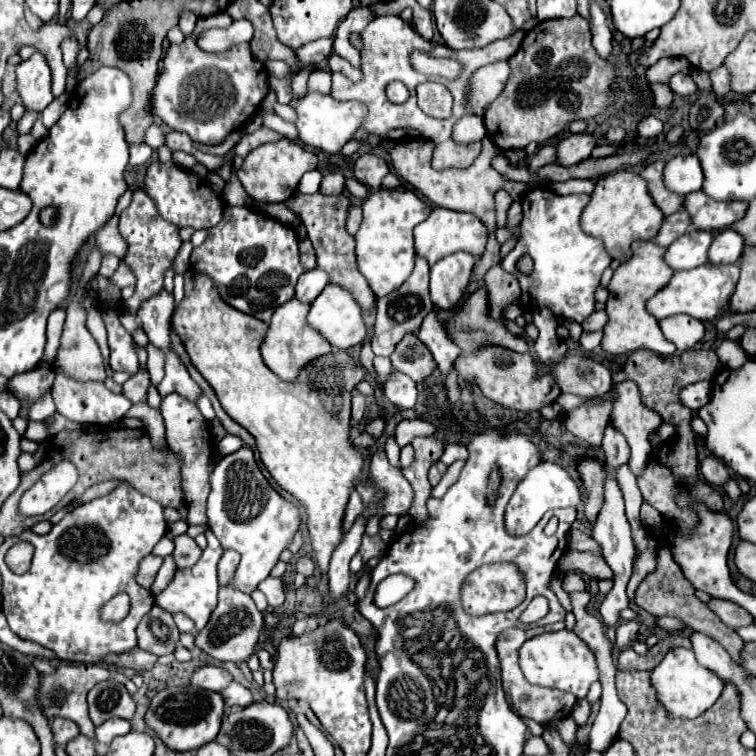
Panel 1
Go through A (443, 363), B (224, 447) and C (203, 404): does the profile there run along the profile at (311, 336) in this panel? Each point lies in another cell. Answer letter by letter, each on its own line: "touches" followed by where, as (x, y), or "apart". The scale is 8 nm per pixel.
A: apart
B: apart
C: apart

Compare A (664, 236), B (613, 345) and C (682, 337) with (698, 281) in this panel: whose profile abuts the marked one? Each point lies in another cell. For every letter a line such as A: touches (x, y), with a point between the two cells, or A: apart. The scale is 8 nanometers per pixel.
A: apart
B: touches (654, 295)
C: touches (683, 313)

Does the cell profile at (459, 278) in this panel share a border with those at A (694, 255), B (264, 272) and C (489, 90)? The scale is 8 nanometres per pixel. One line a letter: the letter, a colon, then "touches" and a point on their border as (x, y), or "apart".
A: apart
B: apart
C: apart

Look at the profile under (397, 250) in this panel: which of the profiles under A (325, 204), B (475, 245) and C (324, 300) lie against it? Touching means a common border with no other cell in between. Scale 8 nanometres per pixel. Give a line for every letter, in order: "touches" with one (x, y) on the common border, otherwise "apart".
A: touches (360, 270)
B: touches (413, 232)
C: apart

